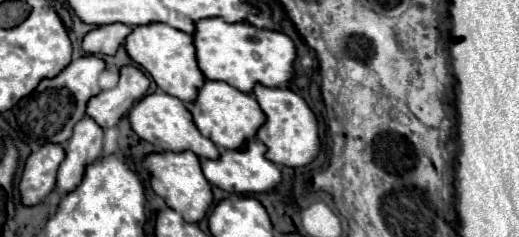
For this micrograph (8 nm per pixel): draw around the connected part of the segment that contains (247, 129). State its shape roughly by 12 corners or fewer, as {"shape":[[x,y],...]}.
{"shape":[[206,80],[190,106],[202,136],[236,150],[264,124],[256,98]]}

